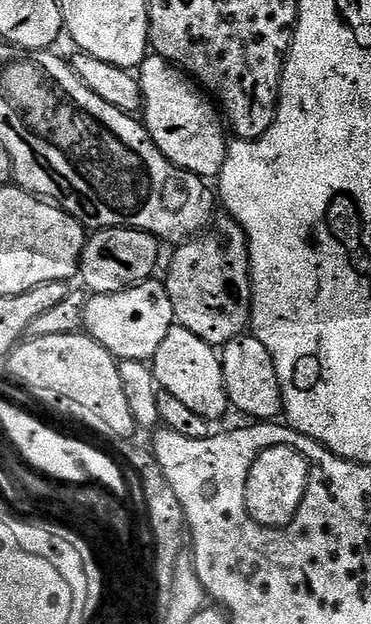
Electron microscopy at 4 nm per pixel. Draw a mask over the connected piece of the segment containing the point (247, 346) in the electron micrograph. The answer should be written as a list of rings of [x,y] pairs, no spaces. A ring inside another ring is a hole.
[[[241,335],[223,345],[219,354],[229,406],[257,422],[279,418],[284,404],[278,383],[278,371],[274,371],[274,359],[270,359],[270,351],[266,351],[266,347],[262,347],[256,337]]]

